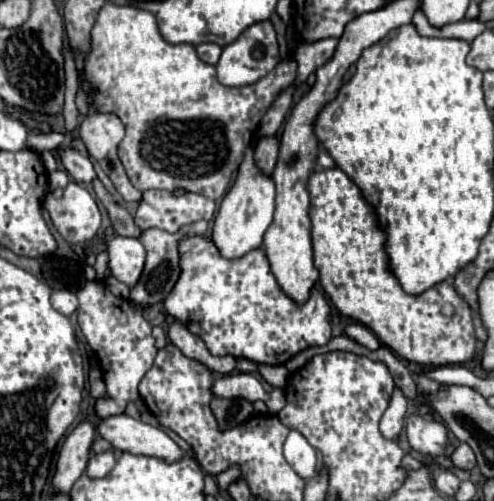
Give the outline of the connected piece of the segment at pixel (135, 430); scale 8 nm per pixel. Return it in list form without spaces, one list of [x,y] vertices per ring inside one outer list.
[[[126,414],[102,420],[98,432],[120,452],[152,456],[168,464],[184,458],[182,448],[162,428],[150,426],[142,420],[134,420]]]

